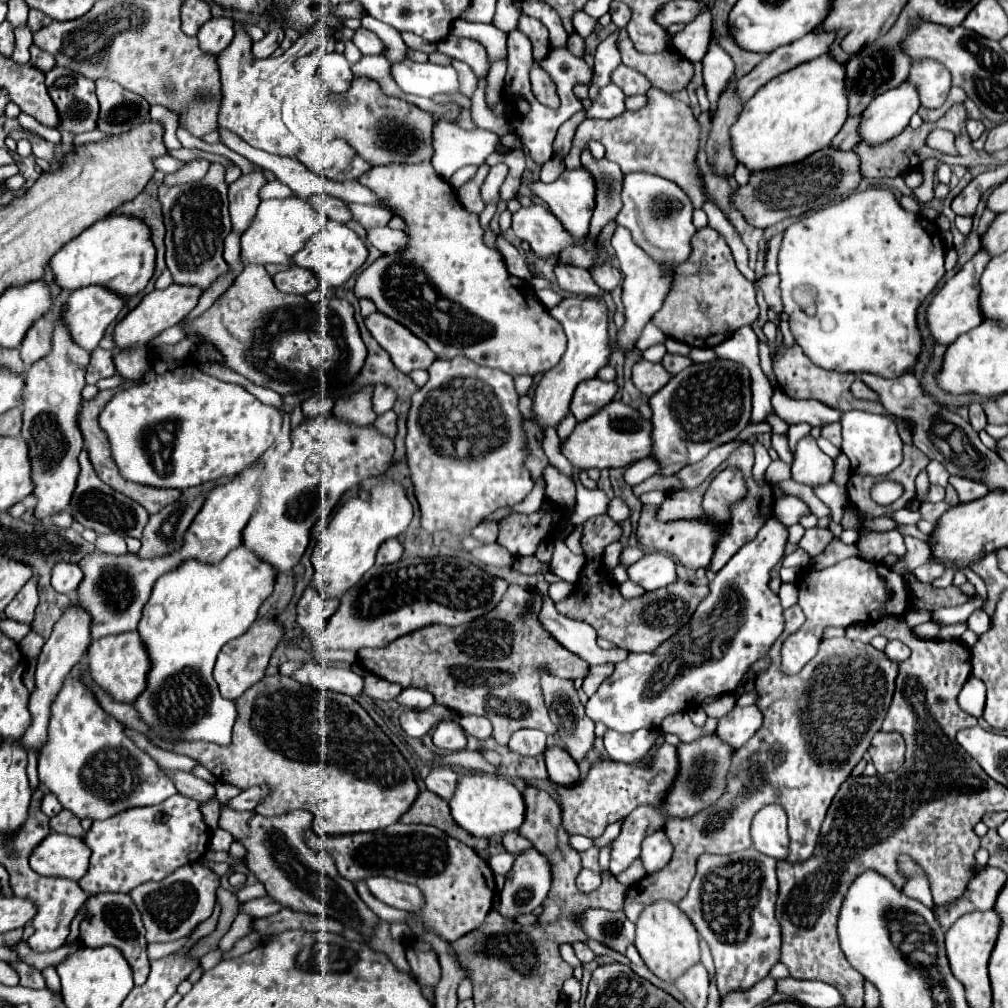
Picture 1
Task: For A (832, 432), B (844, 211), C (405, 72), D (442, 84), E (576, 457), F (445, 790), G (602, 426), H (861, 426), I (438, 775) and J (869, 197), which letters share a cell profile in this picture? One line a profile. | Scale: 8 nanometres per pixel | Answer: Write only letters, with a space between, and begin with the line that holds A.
A
B J
C D
E G
F I
H

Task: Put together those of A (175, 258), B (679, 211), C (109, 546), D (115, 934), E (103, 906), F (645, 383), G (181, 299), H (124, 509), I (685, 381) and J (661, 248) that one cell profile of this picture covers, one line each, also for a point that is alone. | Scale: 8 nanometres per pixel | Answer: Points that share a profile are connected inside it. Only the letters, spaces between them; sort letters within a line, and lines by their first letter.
A
B J
C
D E
F
G
H
I

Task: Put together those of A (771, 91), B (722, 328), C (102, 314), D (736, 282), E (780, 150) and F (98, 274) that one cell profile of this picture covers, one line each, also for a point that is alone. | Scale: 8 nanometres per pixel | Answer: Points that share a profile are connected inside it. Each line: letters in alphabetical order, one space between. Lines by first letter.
A E
B D
C
F

